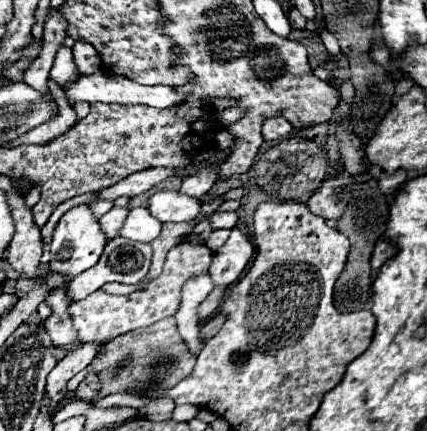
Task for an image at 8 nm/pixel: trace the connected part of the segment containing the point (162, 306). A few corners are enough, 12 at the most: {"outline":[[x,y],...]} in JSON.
{"outline":[[181,241],[131,295],[71,303],[81,341],[101,345],[175,315],[181,285],[211,265]]}

